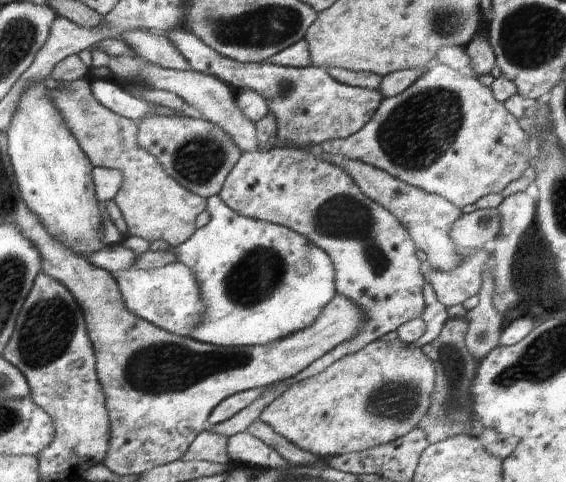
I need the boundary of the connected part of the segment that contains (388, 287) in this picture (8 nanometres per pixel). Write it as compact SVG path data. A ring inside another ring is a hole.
M275 146L268 151L243 152L227 175L219 194L231 210L246 216L290 228L302 234L309 242L322 248L331 258L336 292L355 303L365 314L364 325L352 339L341 342L317 360L309 363L293 378L300 381L319 374L331 363L360 351L367 344L380 339L383 334L397 330L402 324L421 317L425 308L422 288L425 277L421 273L421 261L415 255L417 248L407 229L386 208L373 202L349 173L338 164L310 153L301 147Z

